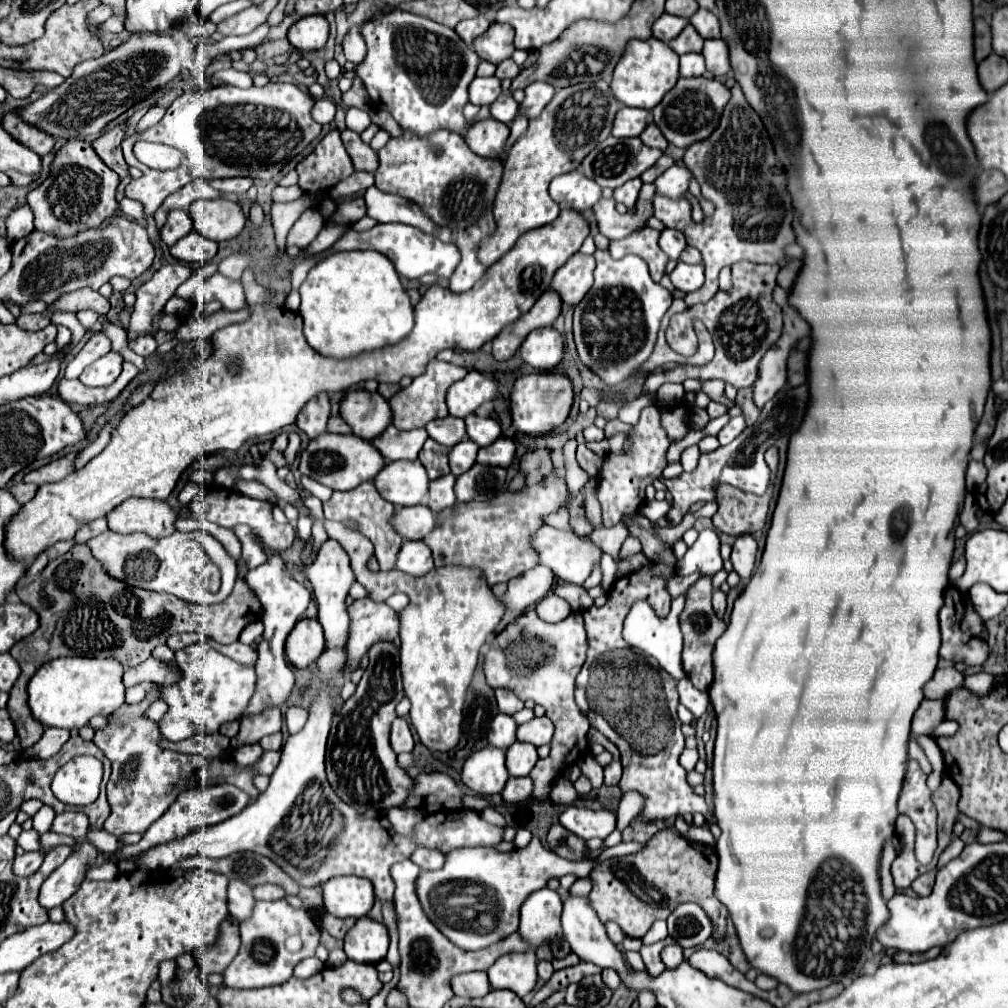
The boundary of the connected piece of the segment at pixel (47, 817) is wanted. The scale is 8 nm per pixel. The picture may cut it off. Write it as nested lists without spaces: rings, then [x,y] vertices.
[[[42,807],[34,817],[32,817],[32,823],[34,823],[34,829],[38,831],[38,833],[46,833],[48,829],[50,829],[50,825],[52,825],[52,821],[54,821],[54,809],[52,807]]]

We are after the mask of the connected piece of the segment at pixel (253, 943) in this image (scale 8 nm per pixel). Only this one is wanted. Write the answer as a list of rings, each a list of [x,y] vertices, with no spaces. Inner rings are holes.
[[[284,899],[280,901],[256,901],[254,911],[246,923],[240,923],[242,945],[234,961],[228,965],[224,985],[236,989],[254,989],[286,983],[292,977],[294,967],[316,953],[320,945],[320,927],[304,909],[290,907]]]

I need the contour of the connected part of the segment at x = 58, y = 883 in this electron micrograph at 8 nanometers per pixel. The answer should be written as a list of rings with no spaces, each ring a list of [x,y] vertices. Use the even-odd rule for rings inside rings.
[[[80,839],[72,845],[70,857],[44,881],[40,889],[40,903],[46,909],[62,905],[72,897],[86,877],[86,871],[96,863],[100,855],[106,855],[88,839]]]

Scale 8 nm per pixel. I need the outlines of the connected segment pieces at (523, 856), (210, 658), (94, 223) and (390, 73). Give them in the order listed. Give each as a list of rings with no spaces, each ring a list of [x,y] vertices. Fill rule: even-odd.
[[[532,837],[530,843],[524,849],[516,849],[510,853],[500,853],[494,847],[462,847],[454,849],[446,855],[446,865],[438,871],[422,871],[418,877],[418,897],[420,903],[430,917],[430,921],[460,949],[466,951],[478,951],[488,945],[498,943],[500,939],[512,935],[518,929],[518,911],[520,905],[528,899],[530,893],[536,889],[544,889],[550,879],[560,879],[566,873],[572,873],[576,877],[586,877],[592,869],[590,861],[566,861],[554,855],[552,851],[544,849],[538,837]],[[444,883],[476,883],[492,893],[492,897],[486,897],[486,913],[482,915],[468,915],[462,909],[450,909],[436,913],[436,897],[432,893],[444,885]]]
[[[194,643],[190,647],[184,647],[176,653],[176,663],[182,671],[182,681],[178,683],[172,683],[172,685],[158,685],[156,683],[138,683],[134,687],[128,687],[126,689],[126,703],[140,703],[146,699],[146,695],[150,695],[150,691],[158,691],[160,693],[160,701],[164,701],[168,705],[168,711],[164,713],[164,717],[158,721],[160,725],[160,731],[162,735],[168,739],[168,741],[182,741],[182,739],[188,739],[188,737],[194,737],[198,733],[216,733],[220,729],[220,725],[224,723],[232,723],[232,721],[238,721],[246,715],[246,707],[254,695],[254,687],[256,687],[256,671],[254,667],[246,667],[244,663],[238,663],[218,651],[214,651],[208,643]]]
[[[70,141],[54,157],[50,175],[28,193],[28,203],[34,211],[34,227],[50,235],[78,235],[90,227],[100,227],[106,219],[118,217],[116,187],[120,177],[102,163],[88,141]]]
[[[402,9],[382,13],[380,19],[362,25],[362,39],[368,53],[354,73],[362,79],[376,109],[386,109],[402,129],[426,135],[436,129],[464,133],[462,107],[468,103],[468,85],[476,77],[480,57],[454,29],[428,17]]]

